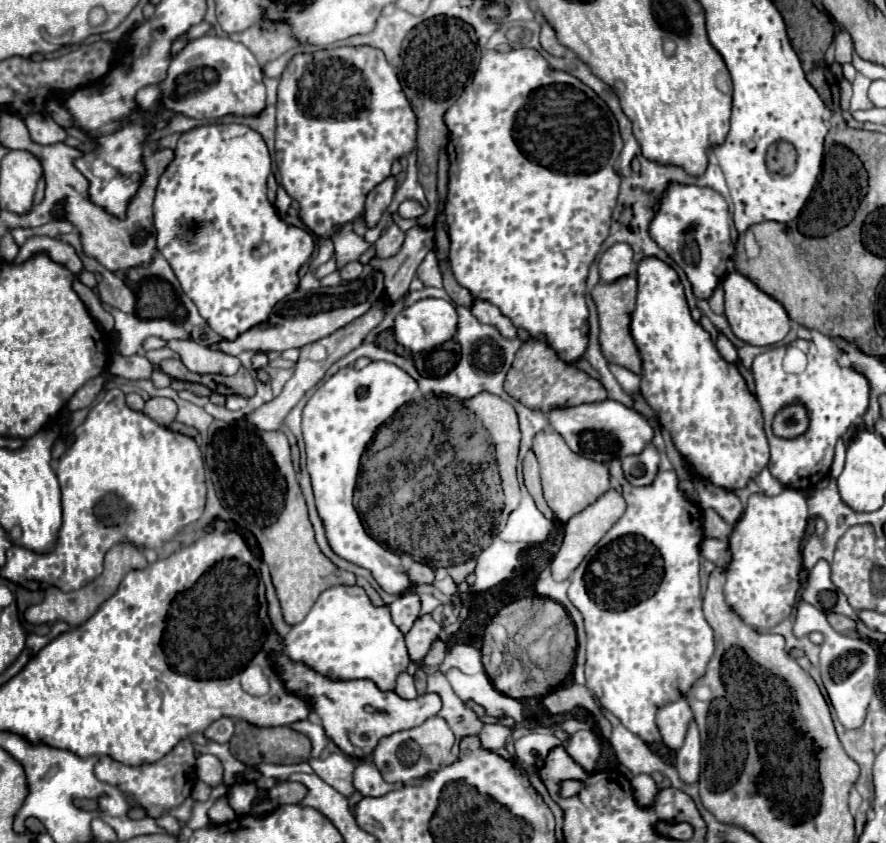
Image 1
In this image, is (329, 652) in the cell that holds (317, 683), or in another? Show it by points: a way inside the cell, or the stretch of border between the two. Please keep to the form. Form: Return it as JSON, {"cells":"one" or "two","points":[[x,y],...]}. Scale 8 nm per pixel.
{"cells":"two","points":[[283,652],[292,661],[301,661],[315,669],[318,673],[330,677],[330,679],[369,679],[378,686],[380,691],[394,690]]}

